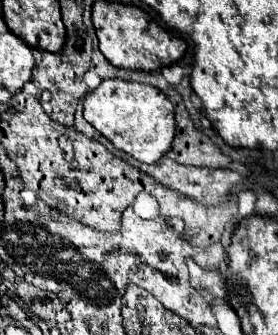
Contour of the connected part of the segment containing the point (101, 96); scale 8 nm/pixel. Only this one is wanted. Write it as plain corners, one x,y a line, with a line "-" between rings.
103,79
95,91
87,93
83,101
83,117
105,139
109,139
115,149
135,157
141,163
159,161
171,149
175,135
173,105
169,99
151,85
123,79

